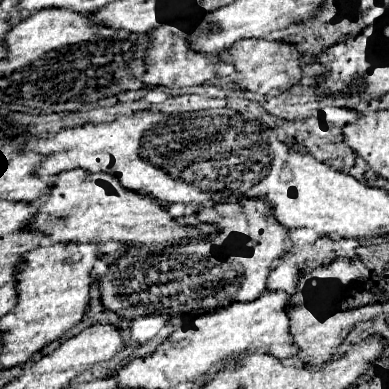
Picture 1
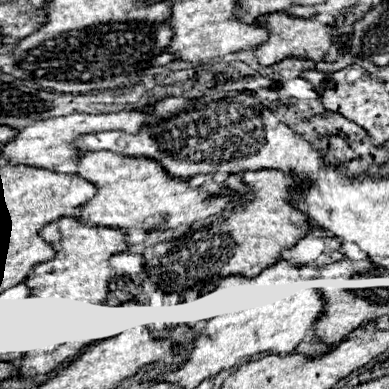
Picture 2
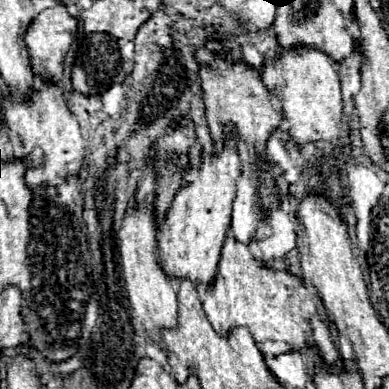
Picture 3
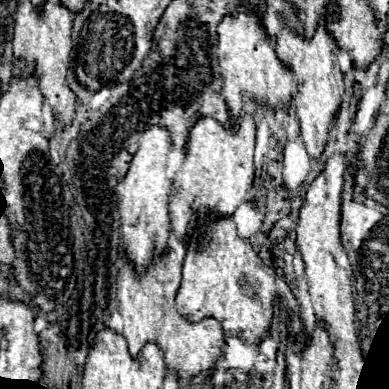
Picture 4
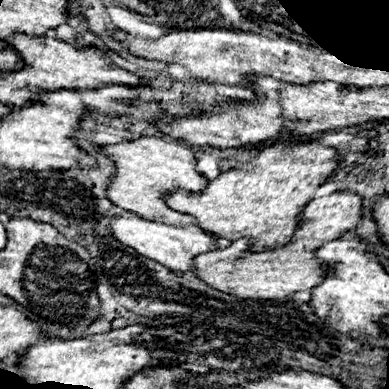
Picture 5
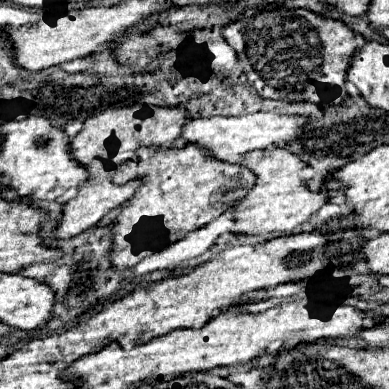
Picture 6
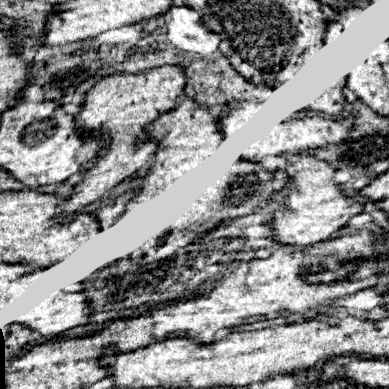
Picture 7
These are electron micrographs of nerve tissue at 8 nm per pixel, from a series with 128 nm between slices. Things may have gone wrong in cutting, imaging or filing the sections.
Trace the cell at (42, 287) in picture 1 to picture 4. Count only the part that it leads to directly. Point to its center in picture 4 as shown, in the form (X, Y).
(228, 280)

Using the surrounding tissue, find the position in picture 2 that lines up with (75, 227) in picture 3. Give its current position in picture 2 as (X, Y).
(151, 64)

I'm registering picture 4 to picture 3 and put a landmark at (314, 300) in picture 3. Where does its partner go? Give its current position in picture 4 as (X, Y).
(299, 318)

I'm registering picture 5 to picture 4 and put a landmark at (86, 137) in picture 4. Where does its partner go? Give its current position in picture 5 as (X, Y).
(126, 289)

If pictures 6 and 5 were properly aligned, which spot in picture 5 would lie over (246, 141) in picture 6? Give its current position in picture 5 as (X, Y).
(132, 228)

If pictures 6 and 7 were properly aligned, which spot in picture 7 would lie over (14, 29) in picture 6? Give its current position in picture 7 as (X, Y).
(18, 9)

